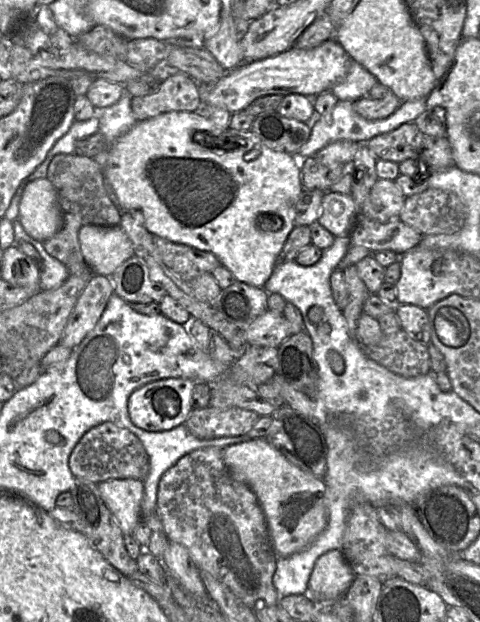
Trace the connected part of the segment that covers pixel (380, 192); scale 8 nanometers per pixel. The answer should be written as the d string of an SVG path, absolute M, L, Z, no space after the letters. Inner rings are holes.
M378 179L361 206L360 212L380 222L388 222L399 218L405 199L394 181Z

